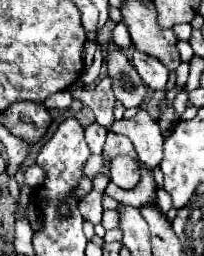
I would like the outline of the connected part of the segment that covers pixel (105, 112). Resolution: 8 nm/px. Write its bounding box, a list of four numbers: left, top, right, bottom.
[72,77,116,127]

